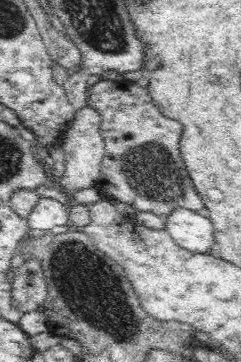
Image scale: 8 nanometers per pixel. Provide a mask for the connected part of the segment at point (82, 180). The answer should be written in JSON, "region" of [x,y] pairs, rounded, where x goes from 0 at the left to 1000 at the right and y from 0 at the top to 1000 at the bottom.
{"region":[[[382,296],[324,298],[290,345],[274,359],[274,373],[253,398],[274,442],[274,472],[266,489],[228,503],[266,530],[299,525],[357,525],[398,517],[402,497],[415,492],[415,456],[436,428],[436,392],[423,381],[423,320],[382,301]]]}

